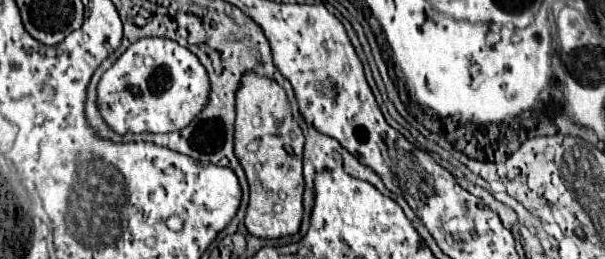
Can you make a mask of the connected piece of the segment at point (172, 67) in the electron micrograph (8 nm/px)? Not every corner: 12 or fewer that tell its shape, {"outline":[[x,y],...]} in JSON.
{"outline":[[165,37],[133,43],[97,91],[121,135],[185,129],[209,75]]}

